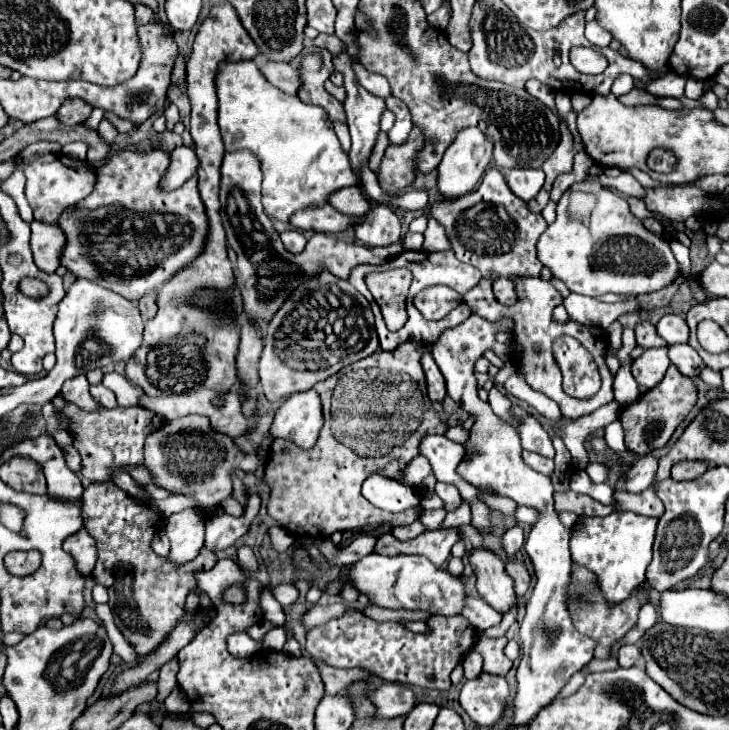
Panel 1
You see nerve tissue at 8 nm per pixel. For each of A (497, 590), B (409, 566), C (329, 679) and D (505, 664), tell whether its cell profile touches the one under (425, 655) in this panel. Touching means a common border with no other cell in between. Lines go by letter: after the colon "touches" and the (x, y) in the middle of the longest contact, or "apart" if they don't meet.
A: apart
B: touches (446, 615)
C: touches (343, 668)
D: touches (474, 639)

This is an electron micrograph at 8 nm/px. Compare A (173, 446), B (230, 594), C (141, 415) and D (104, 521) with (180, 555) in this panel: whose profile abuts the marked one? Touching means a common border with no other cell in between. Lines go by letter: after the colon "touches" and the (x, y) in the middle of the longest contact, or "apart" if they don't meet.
A: touches (201, 512)
B: apart
C: apart
D: touches (187, 562)

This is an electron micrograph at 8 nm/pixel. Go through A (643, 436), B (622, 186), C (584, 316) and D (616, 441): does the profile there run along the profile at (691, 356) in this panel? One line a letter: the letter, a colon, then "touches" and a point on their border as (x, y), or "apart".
A: touches (680, 371)
B: apart
C: apart
D: apart

